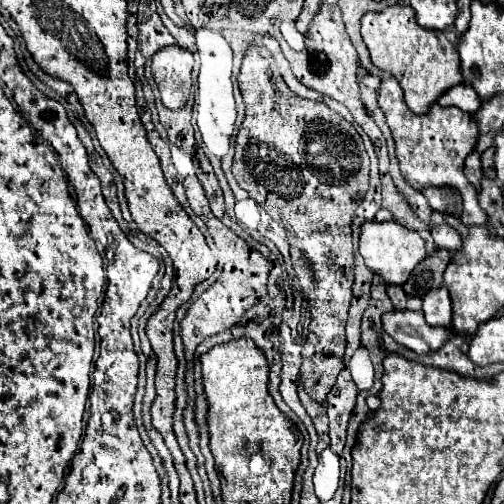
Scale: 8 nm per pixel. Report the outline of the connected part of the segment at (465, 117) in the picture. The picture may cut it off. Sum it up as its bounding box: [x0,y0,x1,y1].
[378,77,488,227]

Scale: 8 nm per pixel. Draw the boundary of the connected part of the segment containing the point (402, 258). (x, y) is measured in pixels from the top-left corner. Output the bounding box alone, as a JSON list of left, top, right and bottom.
[360,221,426,285]

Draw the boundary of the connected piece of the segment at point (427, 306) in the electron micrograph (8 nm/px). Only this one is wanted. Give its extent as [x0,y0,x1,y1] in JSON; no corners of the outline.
[422,285,452,327]

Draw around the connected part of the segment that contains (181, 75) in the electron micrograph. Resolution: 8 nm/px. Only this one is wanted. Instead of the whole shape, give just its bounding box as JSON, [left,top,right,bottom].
[152,45,192,111]

